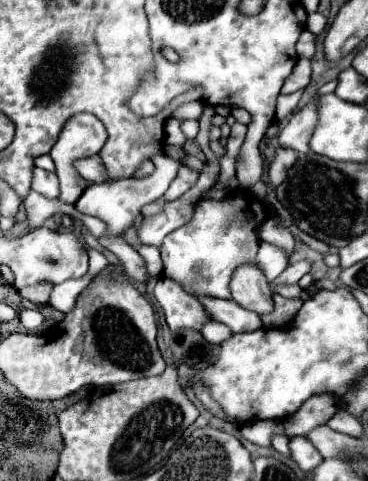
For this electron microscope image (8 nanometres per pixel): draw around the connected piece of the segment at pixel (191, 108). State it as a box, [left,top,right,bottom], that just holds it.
[178,100,204,120]

